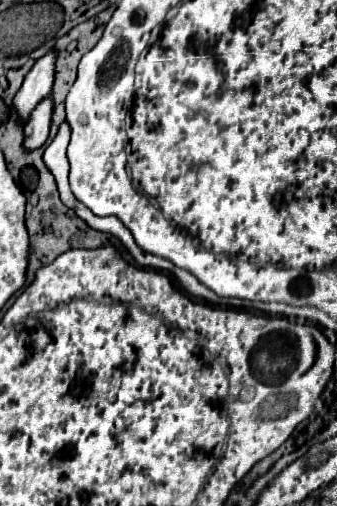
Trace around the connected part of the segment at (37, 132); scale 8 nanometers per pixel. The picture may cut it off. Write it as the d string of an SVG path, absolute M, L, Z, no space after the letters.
M47 96L35 110L29 120L29 124L23 130L23 148L27 152L33 152L41 148L49 136L49 126L51 126L51 114L53 114L53 102Z

